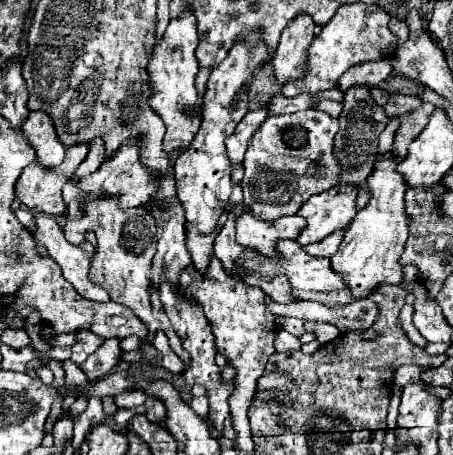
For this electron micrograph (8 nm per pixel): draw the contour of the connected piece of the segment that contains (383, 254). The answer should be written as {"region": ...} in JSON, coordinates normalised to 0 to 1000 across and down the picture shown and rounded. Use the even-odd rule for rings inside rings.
{"region":[[[850,336],[832,349],[823,385],[797,402],[797,411],[819,420],[819,437],[801,464],[792,464],[770,495],[748,552],[731,565],[735,596],[757,613],[779,657],[806,657],[837,626],[876,626],[894,640],[912,640],[912,626],[898,626],[890,613],[890,587],[881,565],[898,530],[898,473],[894,473],[894,402],[872,376],[876,354],[868,336]]]}

